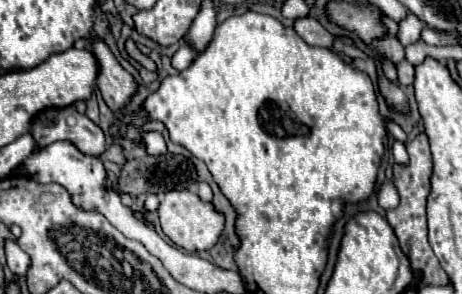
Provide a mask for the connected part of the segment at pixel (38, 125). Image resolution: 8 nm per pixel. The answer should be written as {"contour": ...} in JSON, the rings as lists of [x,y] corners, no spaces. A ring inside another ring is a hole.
{"contour":[[[74,106],[66,108],[44,108],[30,122],[30,134],[38,148],[52,142],[72,142],[82,154],[100,156],[106,150],[102,130],[84,114],[78,114]]]}

